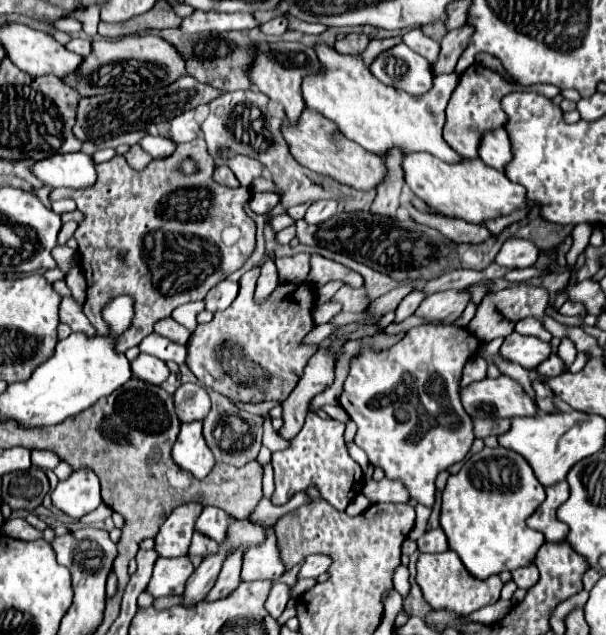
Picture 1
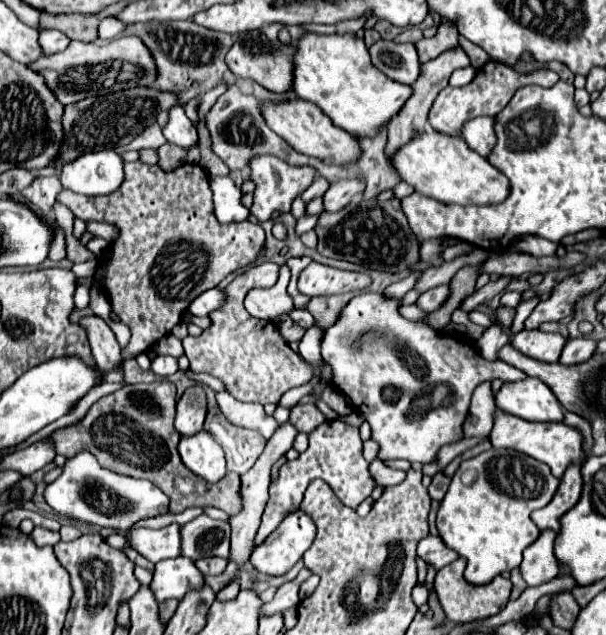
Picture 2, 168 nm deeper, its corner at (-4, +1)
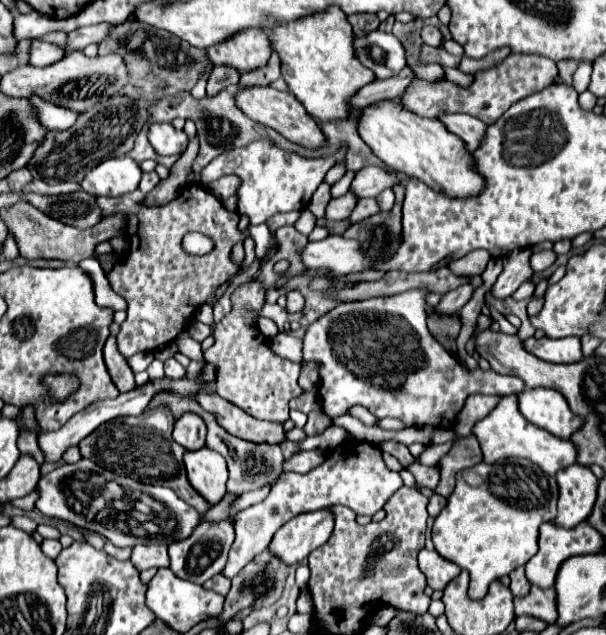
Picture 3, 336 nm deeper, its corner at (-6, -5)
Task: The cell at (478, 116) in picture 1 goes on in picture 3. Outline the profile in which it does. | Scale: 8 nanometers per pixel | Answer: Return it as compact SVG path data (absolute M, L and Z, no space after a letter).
M512 54L496 66L476 72L474 82L468 88L460 88L458 84L452 84L450 80L430 80L428 82L428 80L416 78L404 90L402 104L408 106L408 110L416 112L418 116L438 118L444 112L464 112L474 118L480 118L484 124L490 126L514 102L550 86L556 76L558 76L558 68L554 60L548 60L544 56L532 56L532 54Z

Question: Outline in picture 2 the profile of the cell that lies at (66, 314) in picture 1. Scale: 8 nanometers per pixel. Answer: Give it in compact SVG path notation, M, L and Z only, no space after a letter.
M84 316L78 320L78 324L84 326L88 342L90 342L92 356L102 370L112 370L114 366L118 366L122 362L120 344L116 342L114 332L110 330L110 326L102 318Z

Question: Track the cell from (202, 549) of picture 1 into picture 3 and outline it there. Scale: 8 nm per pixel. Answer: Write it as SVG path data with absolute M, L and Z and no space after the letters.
M218 574L216 578L208 580L204 586L206 586L208 590L214 590L214 592L218 592L218 594L226 596L226 594L228 594L228 590L230 590L230 580L228 580L228 578L224 578L222 574Z

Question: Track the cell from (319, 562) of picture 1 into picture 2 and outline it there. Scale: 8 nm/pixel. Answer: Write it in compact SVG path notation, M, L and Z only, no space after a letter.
M302 568L300 574L298 574L294 580L286 582L286 584L282 584L282 586L278 588L274 600L268 602L268 604L264 604L260 614L264 616L264 614L274 614L274 612L284 612L284 610L288 610L288 608L298 606L298 602L300 602L300 596L298 596L300 584L302 584L304 580L308 580L310 576L312 576L312 572L306 570L306 568Z

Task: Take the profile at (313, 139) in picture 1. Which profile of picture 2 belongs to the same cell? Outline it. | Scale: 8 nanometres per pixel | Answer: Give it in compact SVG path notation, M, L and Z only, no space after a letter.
M296 98L296 100L280 102L276 106L262 108L262 114L264 114L264 120L268 122L268 126L278 136L282 136L300 154L306 154L306 156L312 156L312 158L318 158L318 160L328 160L330 158L338 166L352 164L362 154L360 152L360 142L352 134L348 134L346 130L334 126L330 122L330 118L326 118L322 114L322 110L318 110L318 106L314 106L312 102Z

